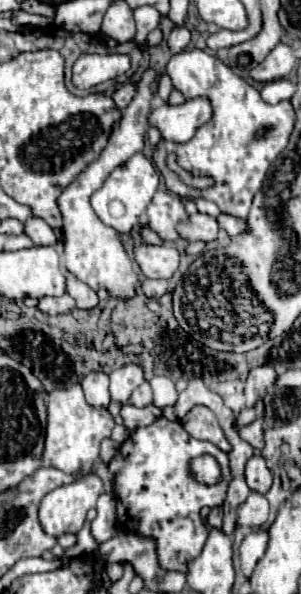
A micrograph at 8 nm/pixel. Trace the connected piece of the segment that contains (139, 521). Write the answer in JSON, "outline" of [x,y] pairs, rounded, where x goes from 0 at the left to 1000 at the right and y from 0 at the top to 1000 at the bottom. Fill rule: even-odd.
{"outline":[[[525,702],[505,715],[458,719],[385,759],[365,776],[379,803],[379,833],[392,847],[392,880],[425,897],[465,897],[518,907],[525,948],[558,961],[618,961],[618,948],[658,938],[684,914],[698,887],[664,874],[678,850],[738,850],[764,813],[757,763],[724,756],[698,742],[658,742],[631,736],[598,709],[558,709]],[[698,763],[738,786],[738,813],[684,820],[658,813],[631,796],[631,773]]]}

